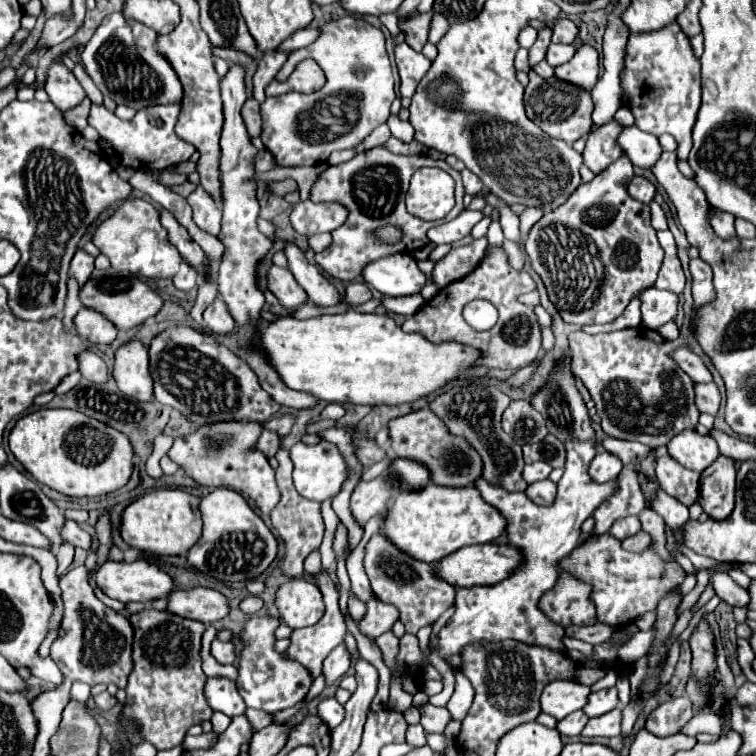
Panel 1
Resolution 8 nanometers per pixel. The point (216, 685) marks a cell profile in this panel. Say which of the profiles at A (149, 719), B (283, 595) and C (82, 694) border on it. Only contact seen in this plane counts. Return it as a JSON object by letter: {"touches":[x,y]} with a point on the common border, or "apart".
{"A":{"touches":[205,696]},"B":"apart","C":"apart"}

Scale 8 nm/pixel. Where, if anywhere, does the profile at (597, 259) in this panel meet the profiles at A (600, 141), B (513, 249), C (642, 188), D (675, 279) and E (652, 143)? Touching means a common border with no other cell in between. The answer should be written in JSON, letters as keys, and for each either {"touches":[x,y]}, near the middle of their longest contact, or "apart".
{"A":{"touches":[610,165]},"B":{"touches":[525,251]},"C":{"touches":[632,195]},"D":{"touches":[662,257]},"E":{"touches":[629,159]}}

